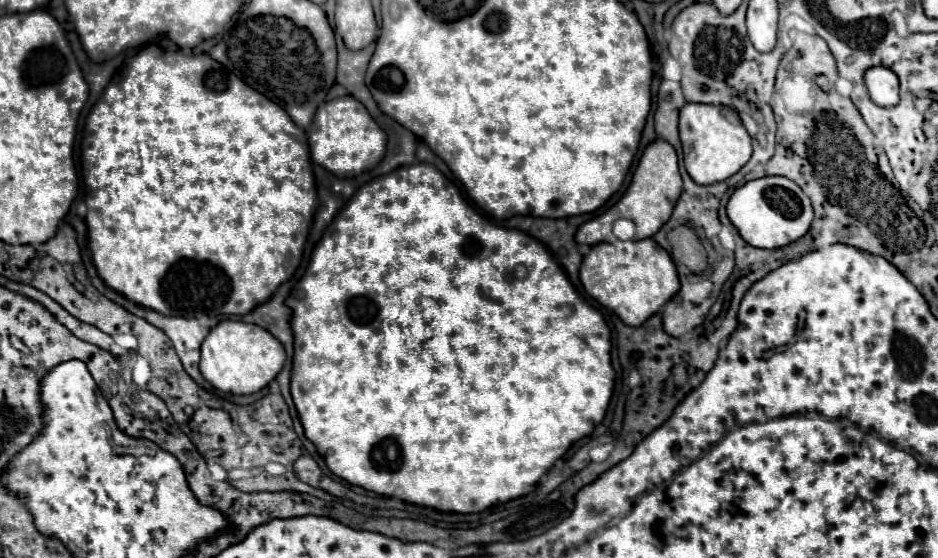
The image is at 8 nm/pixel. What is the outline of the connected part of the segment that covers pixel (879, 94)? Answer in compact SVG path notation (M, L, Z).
M884 66L870 68L870 70L866 70L864 80L866 80L866 88L868 88L868 94L874 104L878 104L882 108L890 108L900 102L898 78L892 70L888 70Z

